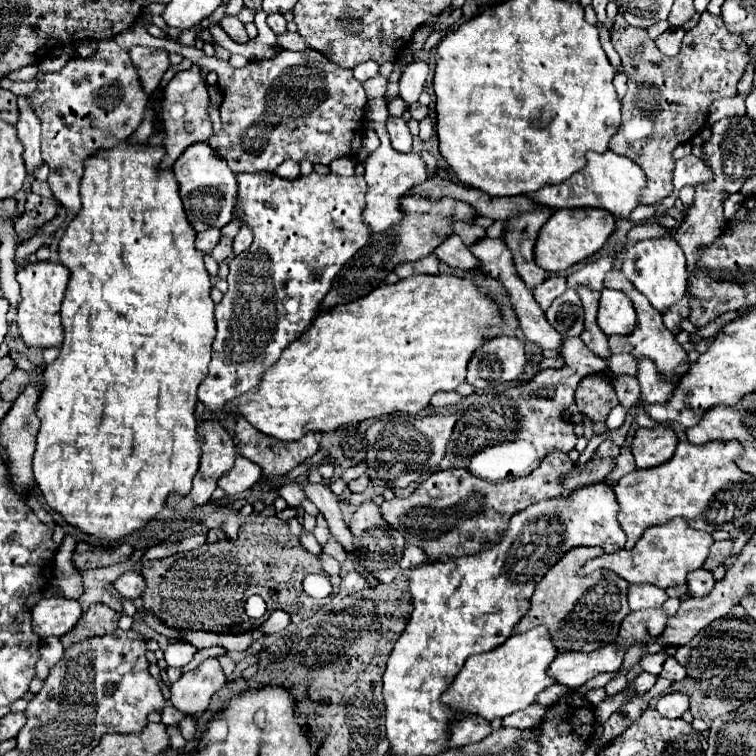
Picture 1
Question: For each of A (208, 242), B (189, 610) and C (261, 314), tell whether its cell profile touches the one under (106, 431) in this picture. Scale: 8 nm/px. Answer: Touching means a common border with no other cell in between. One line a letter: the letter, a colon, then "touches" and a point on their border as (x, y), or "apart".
A: touches (195, 246)
B: apart
C: touches (211, 353)

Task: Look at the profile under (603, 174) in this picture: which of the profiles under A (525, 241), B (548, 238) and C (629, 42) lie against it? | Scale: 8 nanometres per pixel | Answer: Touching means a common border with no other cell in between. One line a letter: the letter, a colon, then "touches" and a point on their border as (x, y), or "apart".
A: touches (548, 206)
B: touches (589, 206)
C: touches (637, 165)

